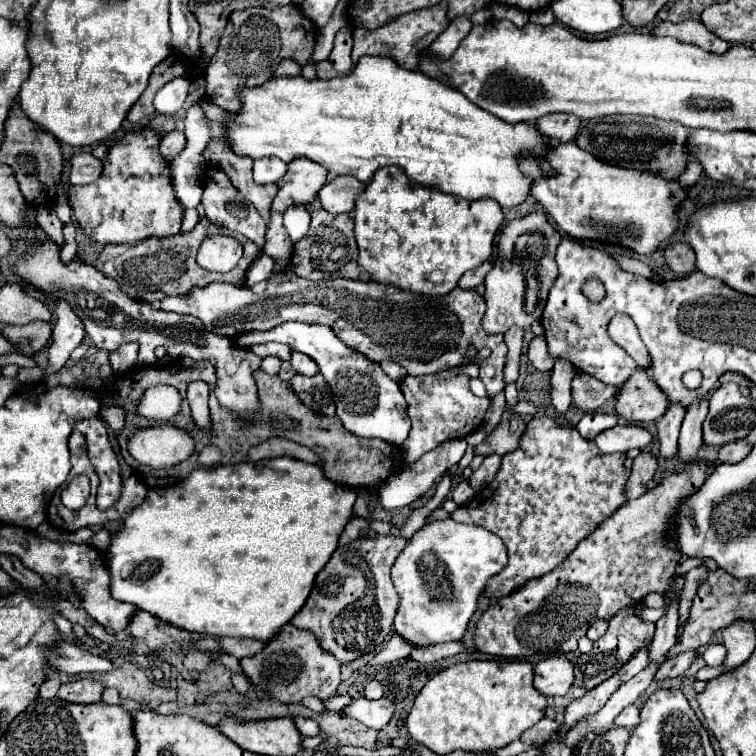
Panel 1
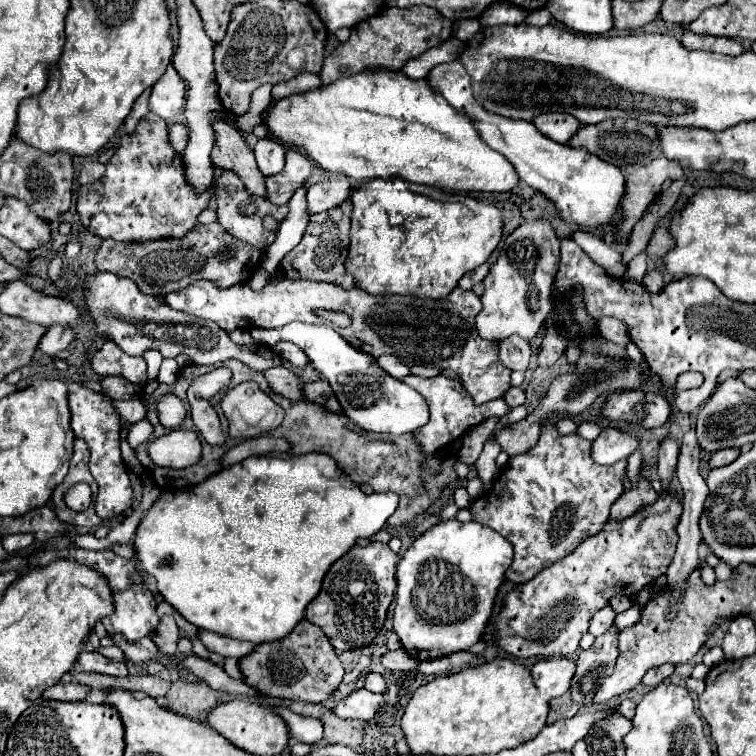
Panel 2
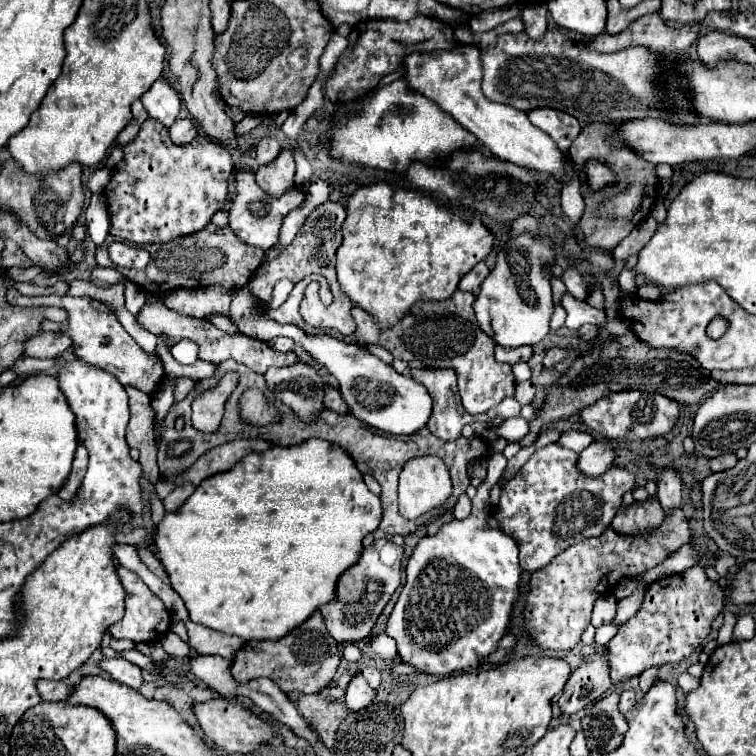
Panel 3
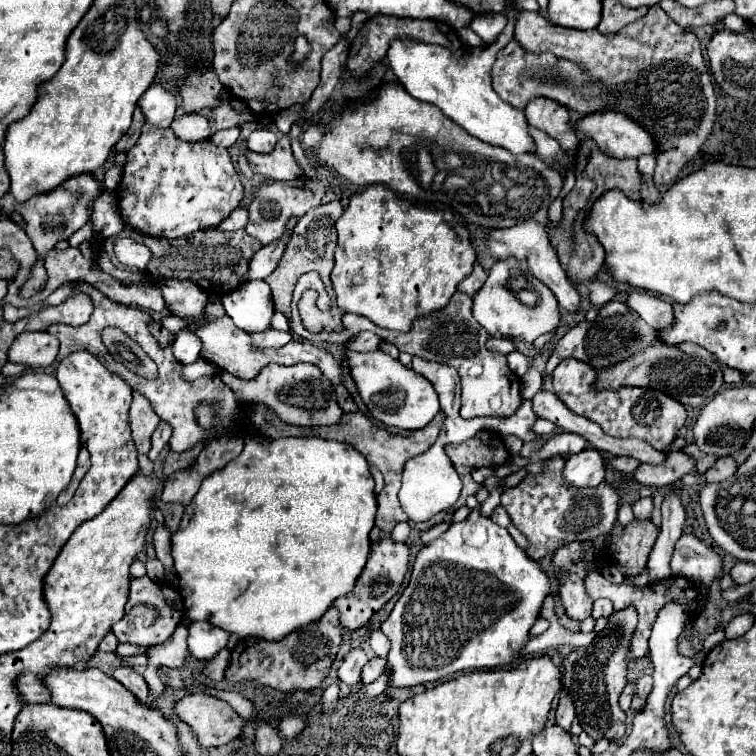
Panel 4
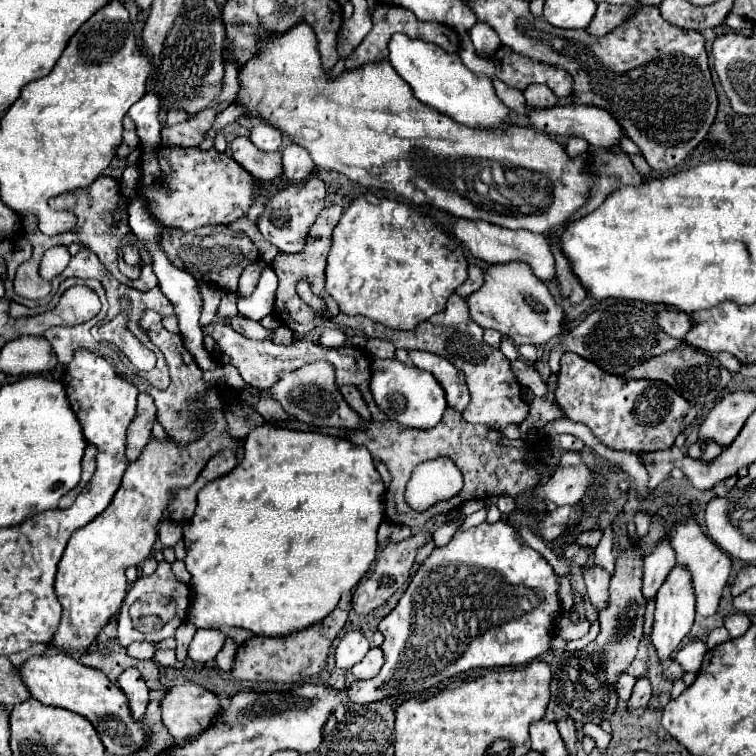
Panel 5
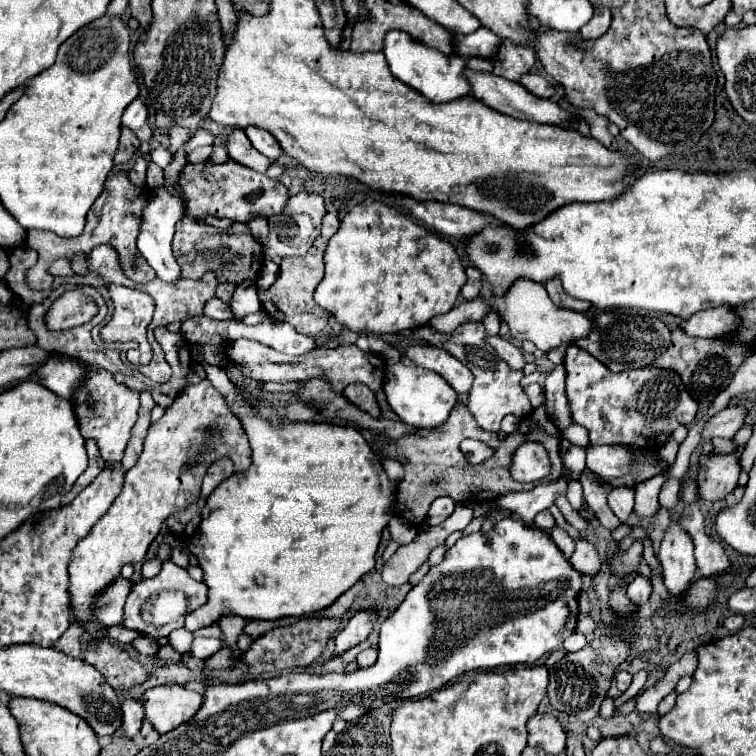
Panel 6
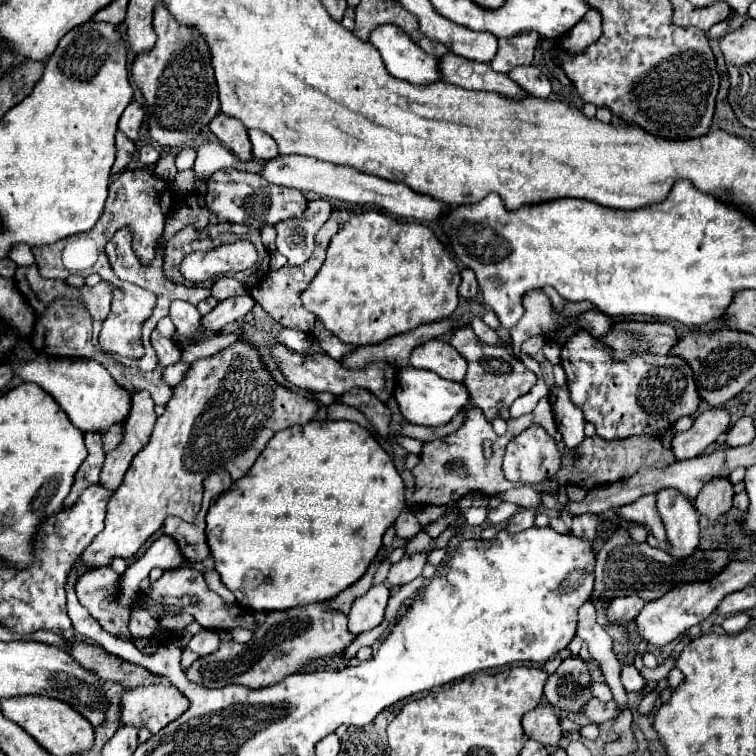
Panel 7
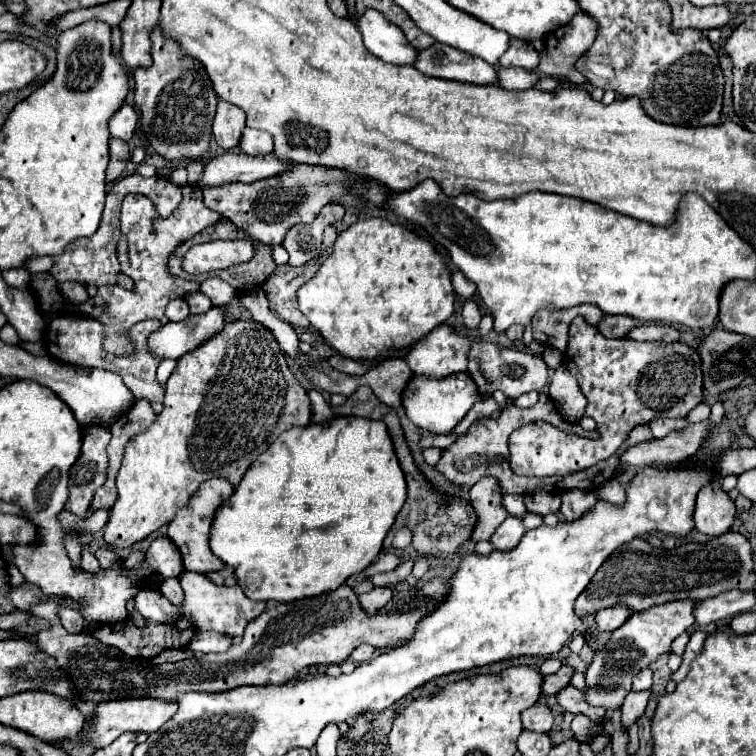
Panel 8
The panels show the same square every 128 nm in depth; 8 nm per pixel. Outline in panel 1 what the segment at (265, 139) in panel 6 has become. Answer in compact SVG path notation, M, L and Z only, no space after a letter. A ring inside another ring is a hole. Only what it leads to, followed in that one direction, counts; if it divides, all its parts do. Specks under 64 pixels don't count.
M258 158L254 160L254 180L258 184L278 182L286 172L286 164L278 158Z

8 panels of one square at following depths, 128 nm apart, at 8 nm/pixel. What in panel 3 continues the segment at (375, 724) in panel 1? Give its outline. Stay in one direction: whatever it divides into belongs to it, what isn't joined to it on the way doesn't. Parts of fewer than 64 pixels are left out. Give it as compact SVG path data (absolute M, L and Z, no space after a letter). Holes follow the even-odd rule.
M356 672L356 674L352 674L352 680L346 690L346 706L350 710L362 710L364 706L368 706L368 702L374 698L374 694L376 692L368 686L364 676L360 672Z

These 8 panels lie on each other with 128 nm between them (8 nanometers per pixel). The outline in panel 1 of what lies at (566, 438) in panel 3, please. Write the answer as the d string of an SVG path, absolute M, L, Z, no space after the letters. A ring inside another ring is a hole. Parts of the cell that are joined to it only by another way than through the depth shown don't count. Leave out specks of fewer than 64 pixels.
M592 412L592 414L586 414L580 422L578 422L578 430L582 432L584 438L592 438L596 434L600 434L602 430L606 428L612 428L618 424L618 416L610 416L610 414L598 414L598 412Z

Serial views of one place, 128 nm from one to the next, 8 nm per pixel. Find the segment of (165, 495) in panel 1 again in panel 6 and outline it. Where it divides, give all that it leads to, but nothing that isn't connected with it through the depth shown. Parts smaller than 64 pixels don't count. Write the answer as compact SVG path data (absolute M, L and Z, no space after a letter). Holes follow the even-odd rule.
M154 188L152 190L152 200L148 202L148 212L144 212L140 236L138 236L138 248L148 260L148 264L156 270L156 276L166 280L166 282L176 282L180 278L180 266L176 264L176 258L172 254L170 242L174 236L174 226L176 222L184 216L184 202L170 196L166 188ZM204 362L202 366L206 368L208 380L220 388L228 406L240 416L254 454L252 466L246 472L230 476L208 496L202 510L202 536L196 534L196 538L188 542L190 552L204 570L210 590L208 604L186 616L186 628L194 632L218 622L224 614L276 620L282 616L302 616L330 606L374 568L382 530L394 516L392 506L398 484L386 476L380 458L372 452L360 430L326 422L294 422L274 428L238 398L234 384L222 368Z

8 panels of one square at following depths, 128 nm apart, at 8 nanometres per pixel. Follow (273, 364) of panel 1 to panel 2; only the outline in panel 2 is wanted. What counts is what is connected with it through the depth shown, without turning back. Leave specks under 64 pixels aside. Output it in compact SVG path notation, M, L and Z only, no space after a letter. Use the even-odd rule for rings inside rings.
M286 366L270 368L270 370L266 370L266 380L268 380L272 392L276 392L278 396L288 398L292 402L304 400L302 382L300 382L298 374L292 368L286 368Z

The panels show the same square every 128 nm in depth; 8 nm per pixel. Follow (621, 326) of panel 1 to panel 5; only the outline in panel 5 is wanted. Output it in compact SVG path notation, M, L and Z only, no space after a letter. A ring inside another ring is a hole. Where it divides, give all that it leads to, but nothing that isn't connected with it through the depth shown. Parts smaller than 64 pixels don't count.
M452 218L452 234L470 250L474 258L486 260L490 264L520 260L526 262L540 280L552 280L554 276L554 258L550 252L550 242L544 234L534 234L528 230L508 230L496 224L488 224L484 220L464 220L464 218Z

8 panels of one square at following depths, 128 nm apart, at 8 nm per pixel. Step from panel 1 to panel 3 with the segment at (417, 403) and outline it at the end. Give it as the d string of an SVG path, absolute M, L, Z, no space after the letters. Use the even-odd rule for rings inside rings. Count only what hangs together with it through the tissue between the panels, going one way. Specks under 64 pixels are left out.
M424 368L424 370L412 370L410 376L424 384L434 400L434 410L432 410L432 416L428 420L428 426L432 430L432 434L436 434L440 440L458 440L460 434L462 434L462 428L466 424L472 422L492 422L496 418L501 418L503 421L508 418L516 418L520 416L520 402L516 398L508 398L508 400L502 400L502 404L498 404L496 408L488 410L483 414L470 415L466 414L462 410L462 404L460 404L460 396L458 396L458 384L456 384L456 372L454 370L444 370L444 368Z

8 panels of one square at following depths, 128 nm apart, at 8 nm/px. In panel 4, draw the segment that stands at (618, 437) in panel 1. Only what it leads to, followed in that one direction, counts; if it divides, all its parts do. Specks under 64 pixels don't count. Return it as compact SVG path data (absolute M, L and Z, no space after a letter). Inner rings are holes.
M586 448L566 460L562 478L568 486L588 488L604 482L604 458L598 450Z

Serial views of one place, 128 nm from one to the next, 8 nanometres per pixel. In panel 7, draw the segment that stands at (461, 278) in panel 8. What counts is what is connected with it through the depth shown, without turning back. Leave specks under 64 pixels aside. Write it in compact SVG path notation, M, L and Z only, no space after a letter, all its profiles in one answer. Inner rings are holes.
M462 268L462 270L460 270L460 276L462 276L460 296L464 296L464 298L474 298L476 292L478 292L478 282L476 282L474 272L468 270L468 268Z

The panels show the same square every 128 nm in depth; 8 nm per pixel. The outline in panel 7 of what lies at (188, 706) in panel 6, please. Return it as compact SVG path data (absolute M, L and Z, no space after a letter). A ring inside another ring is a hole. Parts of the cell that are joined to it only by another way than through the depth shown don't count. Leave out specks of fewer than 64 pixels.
M168 680L154 686L128 690L120 702L120 726L144 726L152 734L158 734L186 708L188 698Z

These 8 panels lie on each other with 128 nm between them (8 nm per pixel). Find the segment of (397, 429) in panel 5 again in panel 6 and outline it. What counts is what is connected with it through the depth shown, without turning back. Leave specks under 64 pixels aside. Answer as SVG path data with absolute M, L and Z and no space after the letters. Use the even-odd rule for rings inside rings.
M458 402L454 406L450 418L442 426L432 428L432 430L418 430L416 434L394 440L392 444L380 442L382 452L390 458L398 458L406 468L406 474L404 474L402 482L398 484L398 496L396 496L394 512L398 516L404 516L406 522L418 526L424 522L430 504L440 496L450 496L456 502L474 502L476 504L482 500L490 502L490 500L498 498L500 494L506 494L506 492L518 492L518 490L532 488L532 484L516 484L508 476L508 460L510 460L514 448L524 440L544 442L544 446L548 448L550 460L552 460L552 478L556 480L562 476L562 460L558 454L558 436L560 436L560 430L552 422L552 418L546 414L546 402L540 404L538 408L534 408L530 416L522 418L518 424L518 430L508 434L506 438L500 438L494 432L482 430L478 426L476 418L470 414L468 406ZM464 438L476 438L476 440L486 442L494 450L494 456L482 464L472 466L466 460L466 454L460 450L460 442Z

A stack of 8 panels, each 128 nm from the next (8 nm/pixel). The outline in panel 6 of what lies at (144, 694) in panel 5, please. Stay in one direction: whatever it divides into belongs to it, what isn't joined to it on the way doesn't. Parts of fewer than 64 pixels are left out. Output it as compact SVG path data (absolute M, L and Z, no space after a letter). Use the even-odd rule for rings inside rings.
M128 698L122 702L122 728L124 728L124 738L132 740L142 726L142 718L144 718L144 708L140 704L140 700Z

